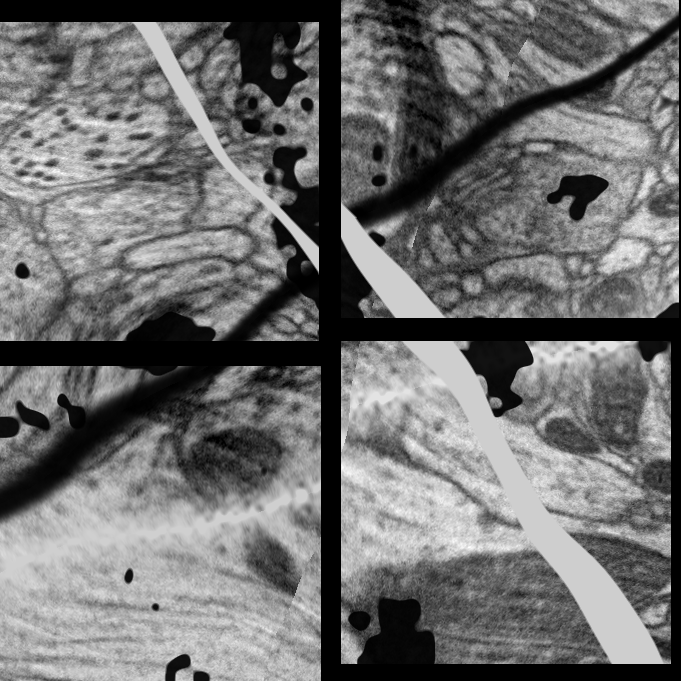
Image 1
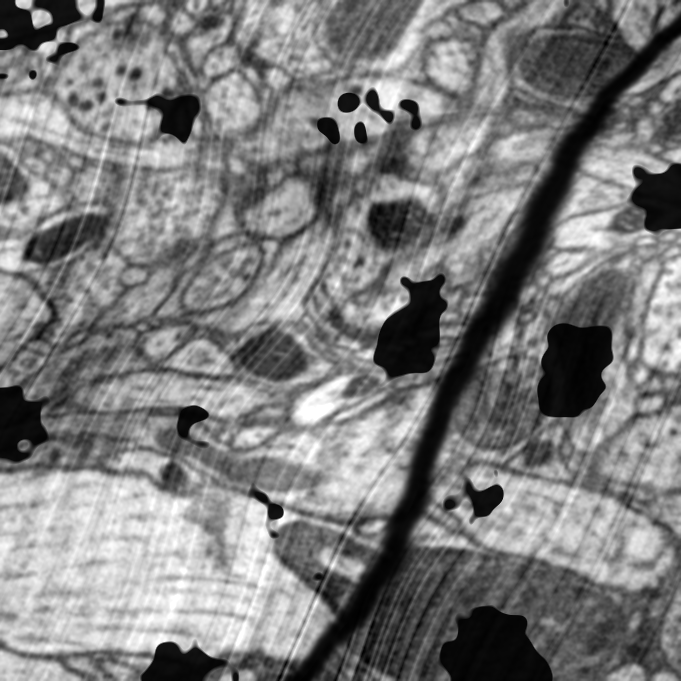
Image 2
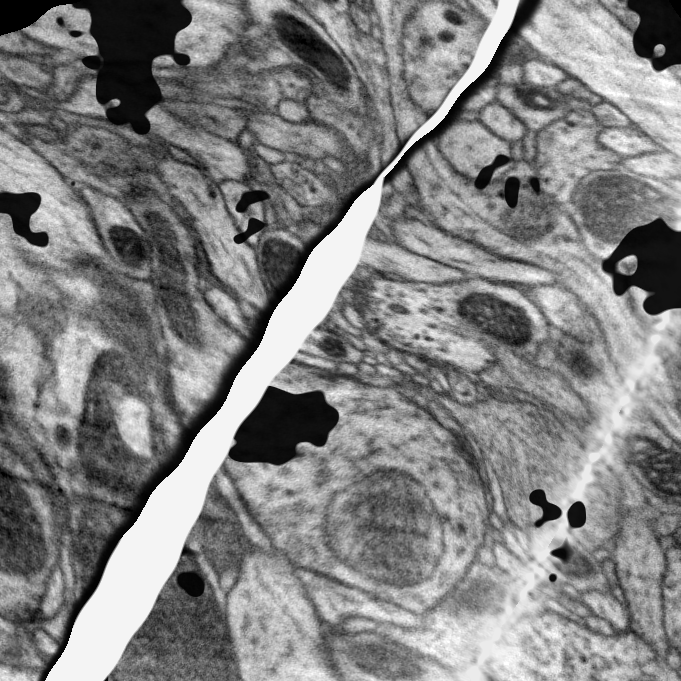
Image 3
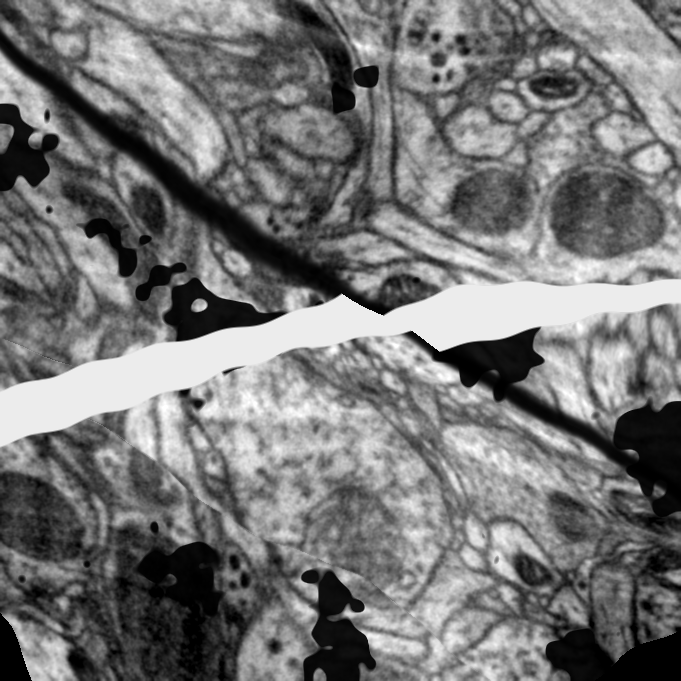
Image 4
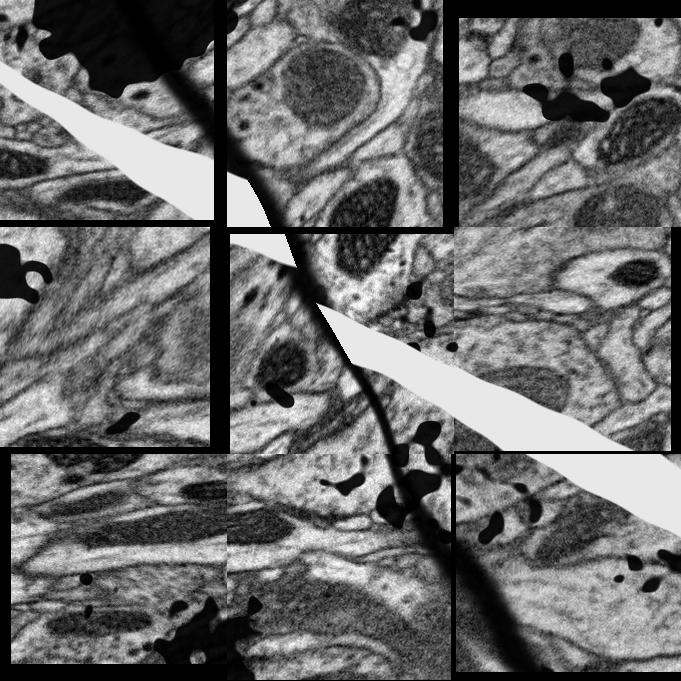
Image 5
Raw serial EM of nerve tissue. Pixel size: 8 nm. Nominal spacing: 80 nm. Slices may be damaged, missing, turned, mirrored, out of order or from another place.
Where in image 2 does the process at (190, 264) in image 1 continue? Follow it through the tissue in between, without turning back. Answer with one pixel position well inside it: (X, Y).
(218, 284)

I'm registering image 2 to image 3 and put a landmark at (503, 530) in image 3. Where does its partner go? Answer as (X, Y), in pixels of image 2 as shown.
(536, 281)

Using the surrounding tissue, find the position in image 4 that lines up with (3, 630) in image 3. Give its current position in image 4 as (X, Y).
(26, 600)

